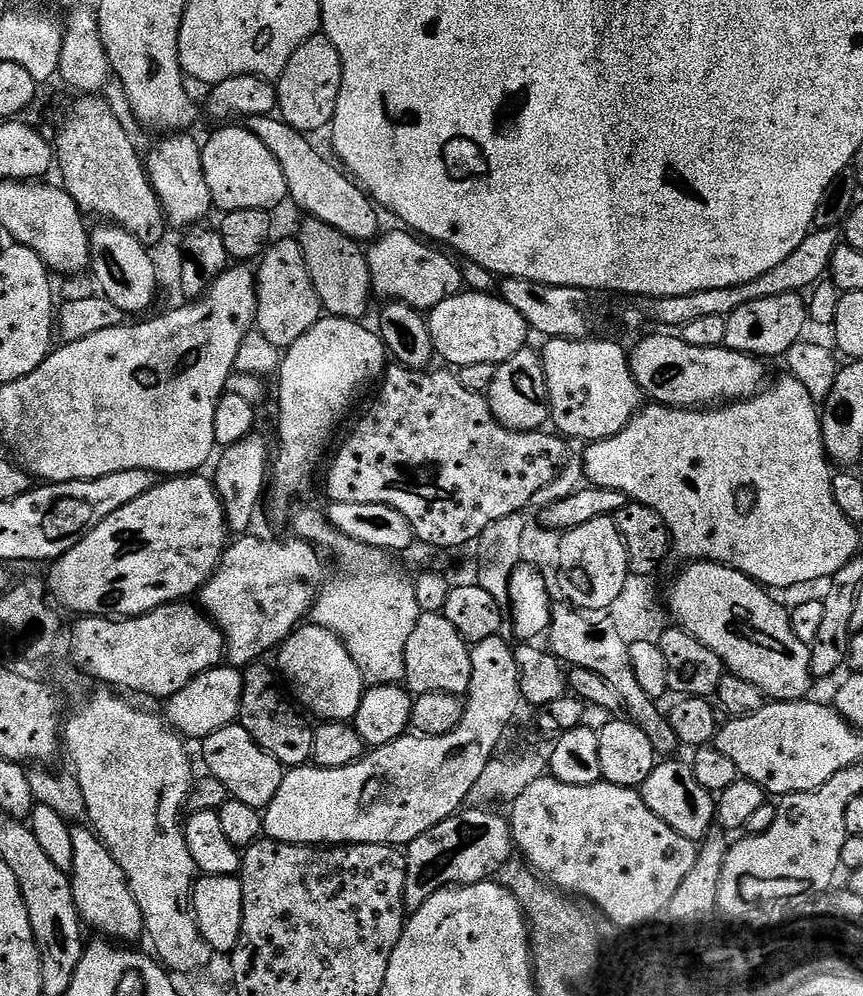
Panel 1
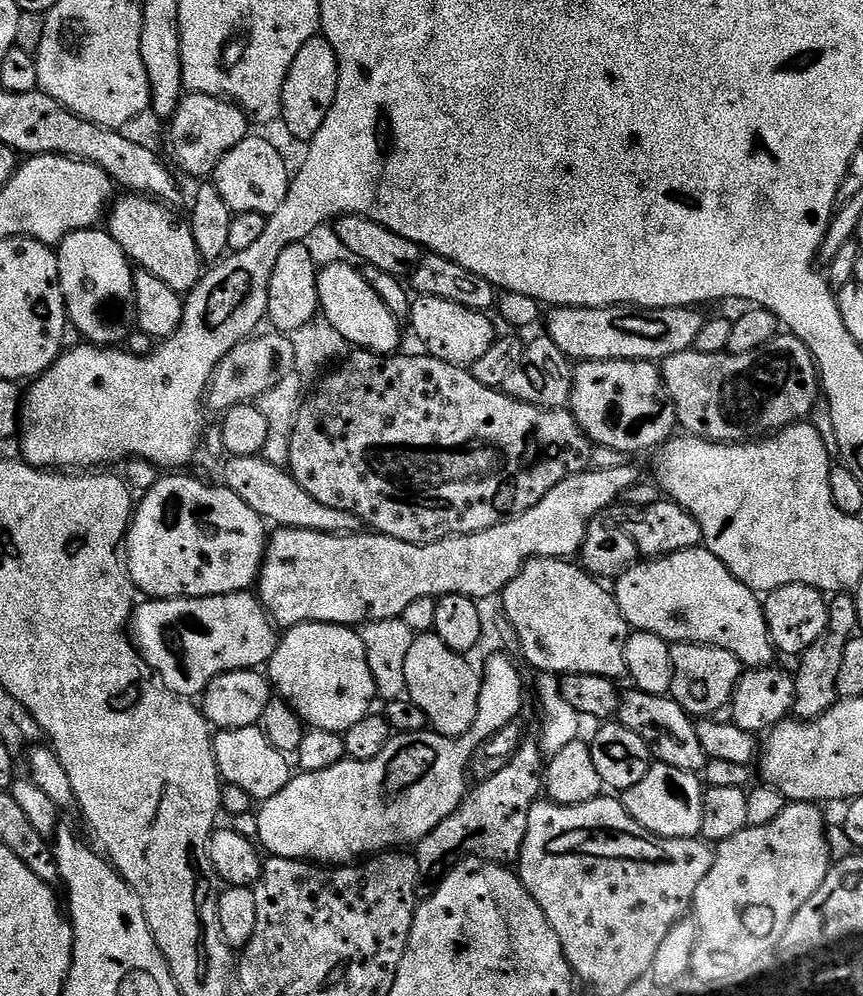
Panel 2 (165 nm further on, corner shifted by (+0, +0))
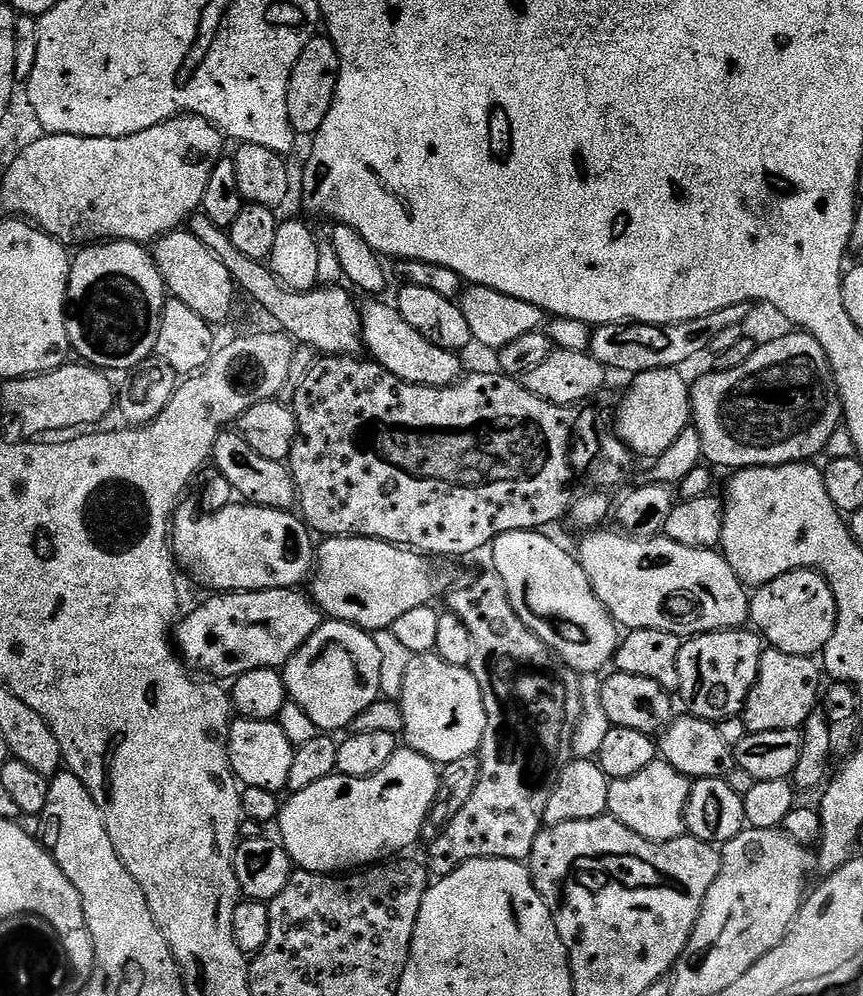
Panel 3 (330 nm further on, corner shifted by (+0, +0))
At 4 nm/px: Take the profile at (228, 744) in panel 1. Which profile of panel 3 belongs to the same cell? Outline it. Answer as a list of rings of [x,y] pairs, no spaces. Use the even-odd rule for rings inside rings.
[[[236,718],[228,729],[228,761],[232,773],[244,788],[283,793],[288,787],[290,765],[294,762],[295,753],[290,738],[282,734],[282,726],[276,720]]]

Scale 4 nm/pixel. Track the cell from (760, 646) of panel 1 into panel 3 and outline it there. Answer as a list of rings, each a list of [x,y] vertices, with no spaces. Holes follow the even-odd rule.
[[[592,530],[581,535],[584,537],[580,540],[578,559],[582,570],[586,570],[586,578],[590,578],[590,586],[598,602],[606,606],[606,610],[615,618],[621,629],[662,630],[666,634],[691,638],[707,632],[743,629],[749,623],[749,593],[719,551],[682,546],[663,534],[651,538],[637,538],[620,530],[604,531]]]

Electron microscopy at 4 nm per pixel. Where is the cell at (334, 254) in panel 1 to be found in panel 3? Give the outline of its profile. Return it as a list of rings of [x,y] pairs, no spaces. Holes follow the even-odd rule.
[[[372,298],[360,310],[362,334],[364,335],[364,348],[367,355],[377,364],[390,370],[398,378],[408,384],[421,384],[431,388],[444,388],[448,384],[455,384],[461,379],[460,360],[455,351],[450,348],[438,346],[433,340],[422,338],[406,318],[391,303],[383,304],[380,298]]]

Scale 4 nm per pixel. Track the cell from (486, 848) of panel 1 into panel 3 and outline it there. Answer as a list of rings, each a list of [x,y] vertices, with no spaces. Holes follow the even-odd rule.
[[[488,570],[485,576],[480,576],[477,580],[472,580],[469,584],[464,584],[461,588],[453,587],[447,593],[446,604],[447,611],[452,612],[458,618],[462,618],[462,622],[466,622],[466,630],[470,630],[470,638],[474,642],[474,654],[472,655],[471,669],[474,678],[478,678],[478,686],[482,690],[482,698],[484,699],[484,709],[486,710],[486,730],[484,731],[484,740],[480,743],[480,777],[478,778],[478,786],[474,786],[474,794],[470,794],[466,806],[462,806],[462,810],[458,810],[458,814],[436,835],[435,840],[427,845],[428,860],[426,859],[426,867],[433,877],[439,878],[448,876],[460,864],[464,864],[468,860],[477,860],[478,858],[502,858],[503,860],[519,860],[527,861],[532,855],[532,847],[538,838],[540,829],[545,827],[544,811],[546,810],[546,802],[550,802],[550,794],[554,790],[554,786],[560,777],[560,769],[566,763],[566,757],[570,752],[569,732],[576,727],[580,711],[582,710],[582,694],[580,693],[581,673],[574,671],[569,664],[565,664],[551,648],[546,647],[538,638],[538,634],[534,634],[526,626],[526,622],[522,622],[518,618],[518,614],[514,610],[514,606],[508,601],[506,594],[506,586],[500,581],[495,571]]]

